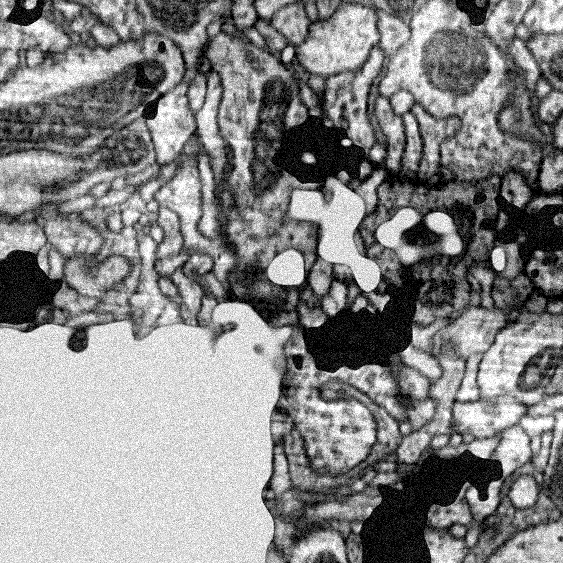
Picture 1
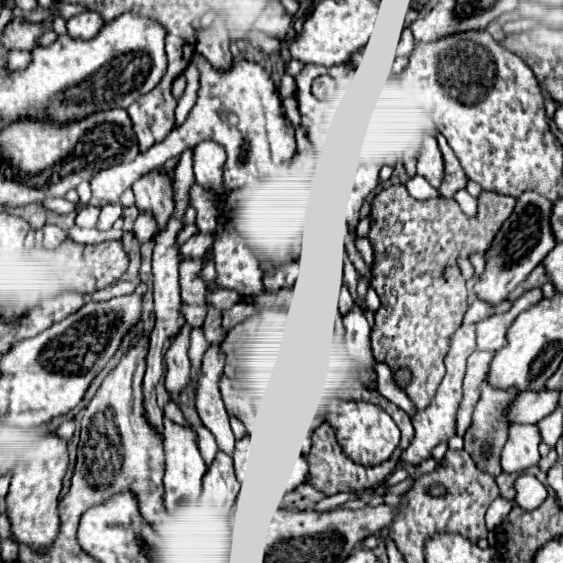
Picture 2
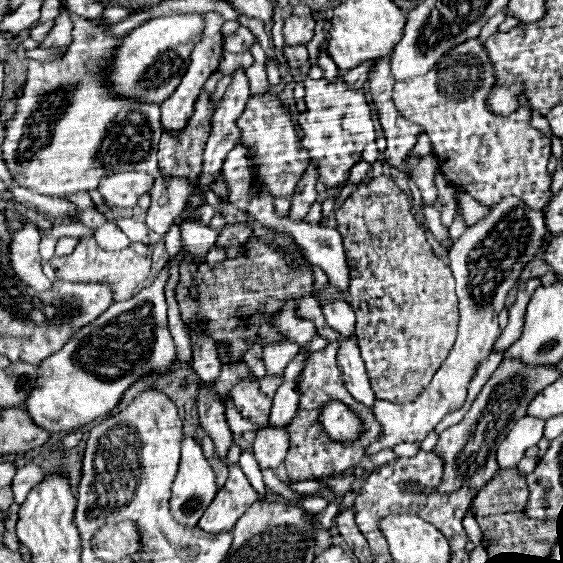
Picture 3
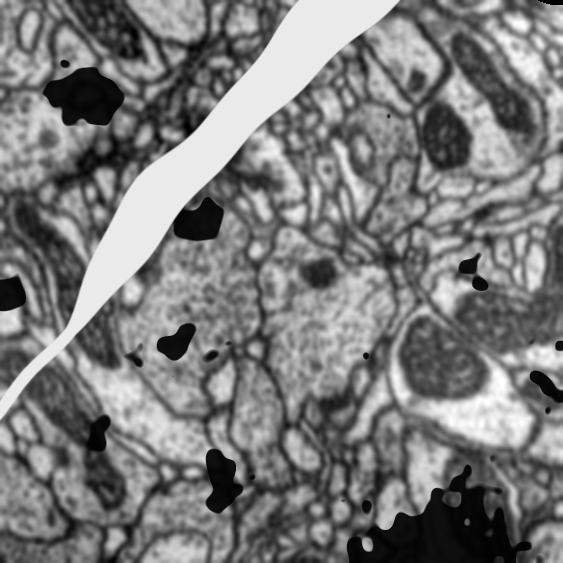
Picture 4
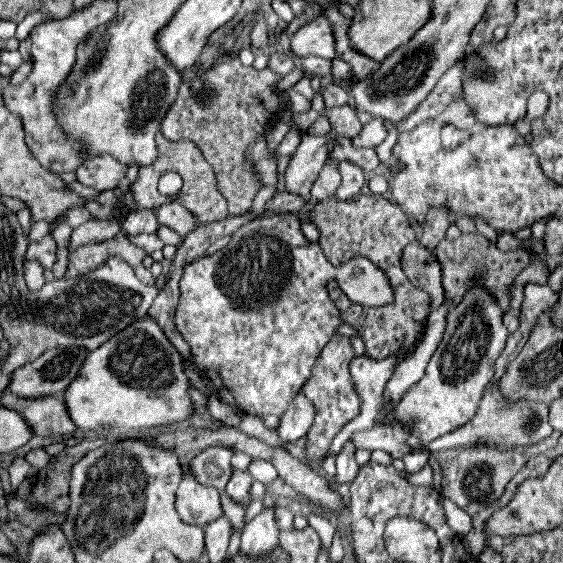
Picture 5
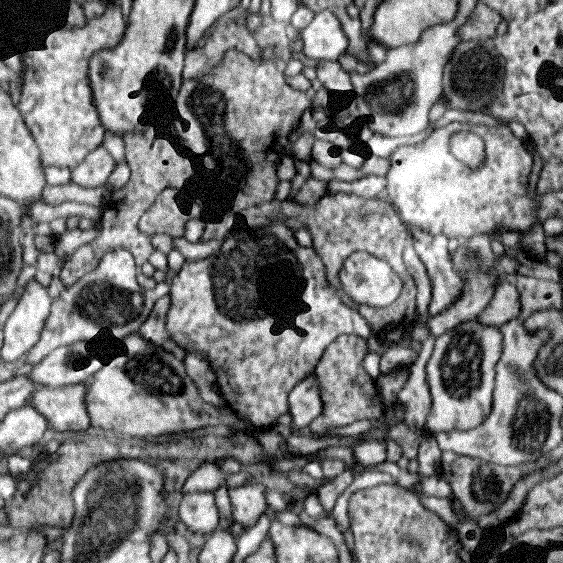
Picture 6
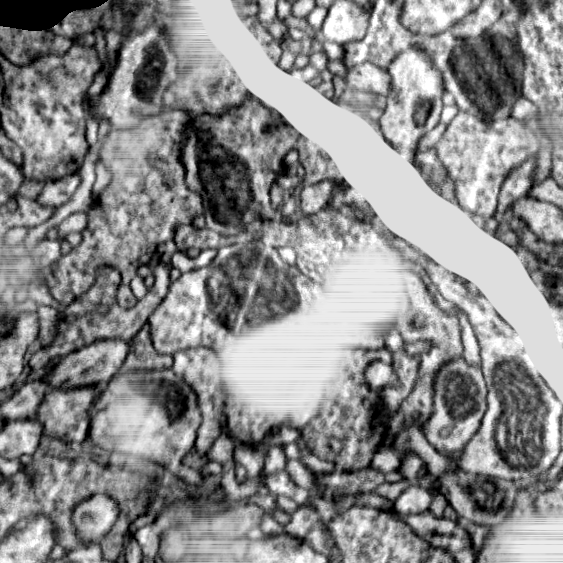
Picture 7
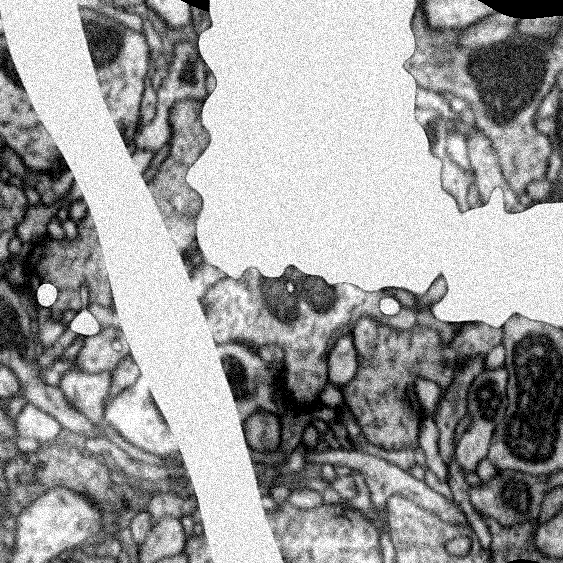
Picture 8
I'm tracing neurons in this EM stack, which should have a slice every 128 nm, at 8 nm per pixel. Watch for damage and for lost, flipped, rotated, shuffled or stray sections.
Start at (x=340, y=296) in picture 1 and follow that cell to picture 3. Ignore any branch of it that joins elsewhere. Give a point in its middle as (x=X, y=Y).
(x=354, y=372)

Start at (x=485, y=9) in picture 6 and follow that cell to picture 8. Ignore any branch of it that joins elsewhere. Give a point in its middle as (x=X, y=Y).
(x=492, y=30)

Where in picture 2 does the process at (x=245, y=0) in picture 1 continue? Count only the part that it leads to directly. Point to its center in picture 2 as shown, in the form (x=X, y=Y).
(x=215, y=43)

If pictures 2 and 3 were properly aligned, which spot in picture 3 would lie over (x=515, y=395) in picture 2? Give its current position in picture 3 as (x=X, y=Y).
(x=511, y=394)

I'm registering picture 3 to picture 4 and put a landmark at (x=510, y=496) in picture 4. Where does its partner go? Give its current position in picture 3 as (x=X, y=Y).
(x=79, y=472)

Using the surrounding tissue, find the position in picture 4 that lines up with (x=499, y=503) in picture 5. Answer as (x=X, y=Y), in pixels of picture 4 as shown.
(x=78, y=516)

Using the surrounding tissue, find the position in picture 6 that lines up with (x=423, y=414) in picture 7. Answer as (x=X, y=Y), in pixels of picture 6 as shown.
(x=433, y=405)

